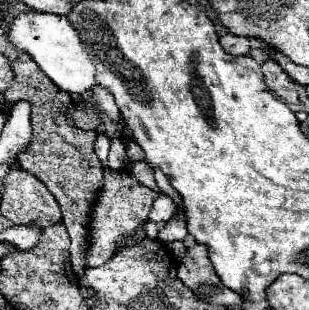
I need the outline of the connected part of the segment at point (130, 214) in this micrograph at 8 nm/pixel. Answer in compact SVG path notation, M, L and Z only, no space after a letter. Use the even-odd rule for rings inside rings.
M128 169L104 171L104 187L100 193L100 201L96 203L96 211L92 217L92 235L90 235L90 257L86 259L86 267L104 265L114 253L122 239L130 239L138 227L148 221L148 213L152 209L152 201L156 191L140 185L134 177L130 177Z

